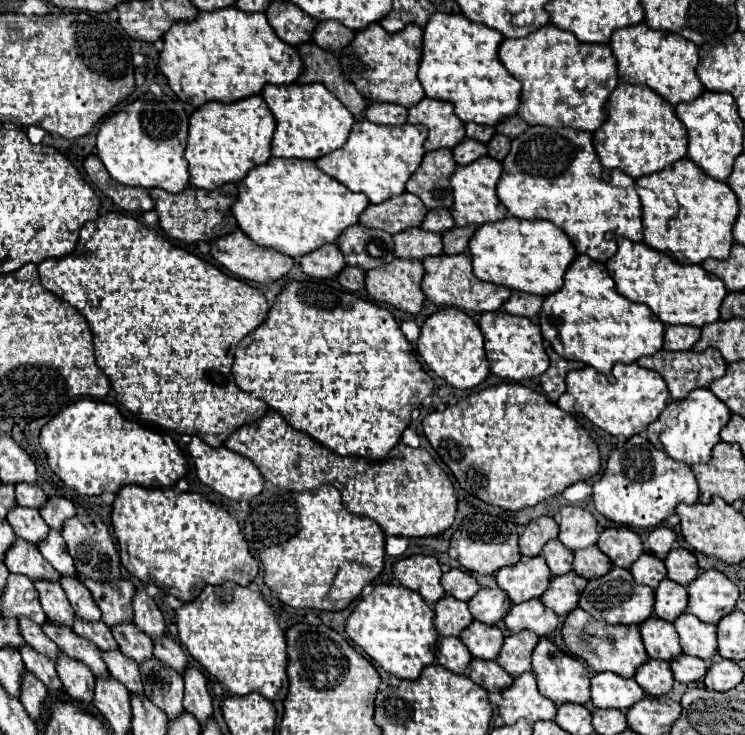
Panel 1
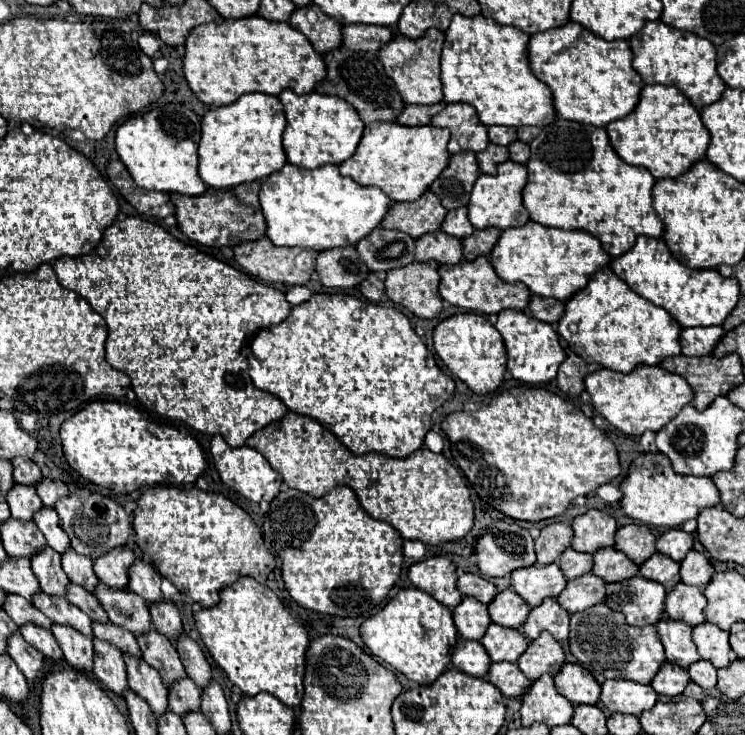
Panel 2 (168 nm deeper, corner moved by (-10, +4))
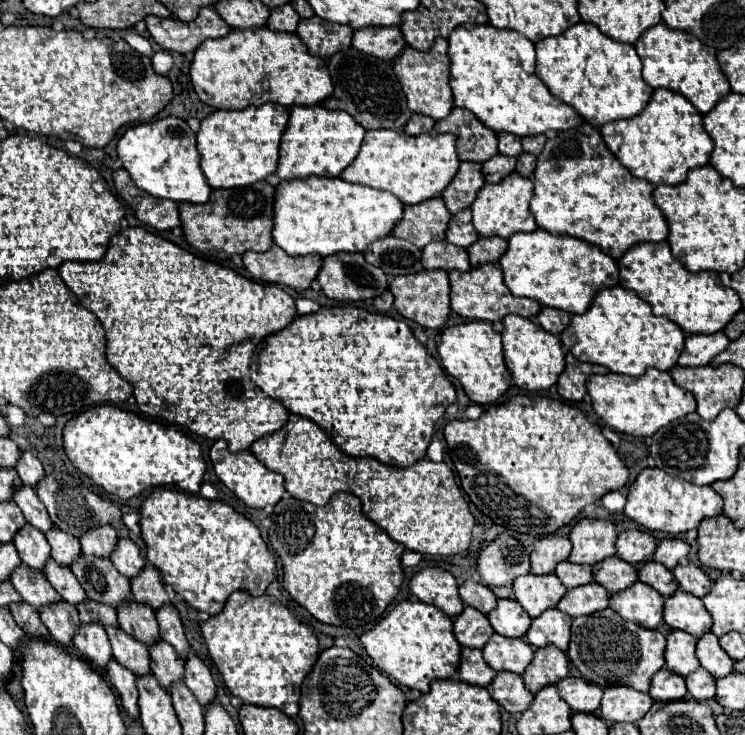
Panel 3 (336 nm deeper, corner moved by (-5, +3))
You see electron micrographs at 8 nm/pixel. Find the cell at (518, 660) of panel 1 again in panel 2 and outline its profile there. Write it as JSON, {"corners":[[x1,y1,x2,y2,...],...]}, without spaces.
{"corners":[[542,633,538,641,532,641,526,653,518,659,518,667,530,681,538,681,544,673,558,673,564,665,564,649,550,633]]}

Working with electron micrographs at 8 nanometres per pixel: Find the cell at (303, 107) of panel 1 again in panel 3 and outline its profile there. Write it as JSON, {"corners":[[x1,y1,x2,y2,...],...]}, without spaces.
{"corners":[[289,106,289,122,281,140,277,176,281,180,315,176,339,176,359,154,365,128,351,114,325,110,323,106]]}

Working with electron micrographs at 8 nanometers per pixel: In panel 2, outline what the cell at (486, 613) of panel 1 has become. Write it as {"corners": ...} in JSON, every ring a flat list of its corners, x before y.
{"corners":[[504,589,488,605,488,613,494,623,508,629,520,629,520,625,524,625,528,619,530,607,514,589]]}

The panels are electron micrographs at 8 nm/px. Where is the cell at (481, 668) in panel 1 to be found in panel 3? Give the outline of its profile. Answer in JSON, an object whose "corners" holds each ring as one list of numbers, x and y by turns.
{"corners":[[501,670,495,674,489,692,493,700,499,702,507,712,525,712,533,702,533,694,525,688,521,674,513,674,509,670]]}

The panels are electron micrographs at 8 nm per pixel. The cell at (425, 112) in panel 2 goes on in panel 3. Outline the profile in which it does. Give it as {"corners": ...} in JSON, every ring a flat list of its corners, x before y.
{"corners":[[413,114,411,118,409,118,409,122,405,124,405,134,409,134,409,136,417,136,417,134,423,134,423,132,429,132,429,130,433,130,433,124,435,124,435,120,433,118,429,118,429,116,425,116,425,114]]}

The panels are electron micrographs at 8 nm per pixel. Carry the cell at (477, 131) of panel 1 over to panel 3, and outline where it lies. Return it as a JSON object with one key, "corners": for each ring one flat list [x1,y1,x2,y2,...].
{"corners":[[497,134,499,152,505,156,519,156,521,154,521,138,515,134]]}

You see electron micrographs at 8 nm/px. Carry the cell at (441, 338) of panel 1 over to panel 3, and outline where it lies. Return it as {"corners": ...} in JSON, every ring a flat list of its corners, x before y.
{"corners":[[465,322,457,326,449,326,441,332,437,352,441,358,441,364,445,372,459,380,471,402,475,404,491,404,499,396,507,392,511,386,511,374,503,362,503,346,501,346,501,334,493,330,489,322]]}

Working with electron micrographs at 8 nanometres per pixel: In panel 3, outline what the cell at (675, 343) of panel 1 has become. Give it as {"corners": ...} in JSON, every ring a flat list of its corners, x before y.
{"corners":[[725,332,721,334,691,334,685,338,685,348,679,356,681,366,705,366,711,362,713,356,717,356,721,350,725,350,729,344,729,338]]}

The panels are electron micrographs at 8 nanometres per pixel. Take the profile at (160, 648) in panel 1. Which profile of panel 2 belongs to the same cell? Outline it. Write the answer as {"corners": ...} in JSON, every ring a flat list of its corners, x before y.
{"corners":[[162,599,156,603,148,605,150,609,150,617,152,617,152,625,168,635,172,641,176,641,176,637,182,633,182,623,180,623,180,613,174,605,172,599]]}

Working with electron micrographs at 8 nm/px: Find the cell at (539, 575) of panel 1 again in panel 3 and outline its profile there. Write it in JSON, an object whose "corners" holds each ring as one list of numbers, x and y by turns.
{"corners":[[525,574,513,582,513,596,531,618,557,606,565,592,567,588,555,574]]}

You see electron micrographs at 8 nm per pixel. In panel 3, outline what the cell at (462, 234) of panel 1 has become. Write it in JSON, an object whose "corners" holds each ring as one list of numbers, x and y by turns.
{"corners":[[479,238,467,250,469,262,471,262,471,266,483,266,489,262,495,264,495,262,499,262,505,248,507,248,507,240,503,240,503,238]]}

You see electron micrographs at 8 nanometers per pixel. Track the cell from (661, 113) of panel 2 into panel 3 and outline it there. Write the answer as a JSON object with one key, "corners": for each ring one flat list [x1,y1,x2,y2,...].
{"corners":[[657,88,643,108,641,114,621,122,609,122,601,126,601,136,607,148,619,158,623,166,631,170,633,176,643,178,651,184,681,184,687,178,687,172,709,162,713,150,713,140,703,128,701,114,693,104,671,90]]}

